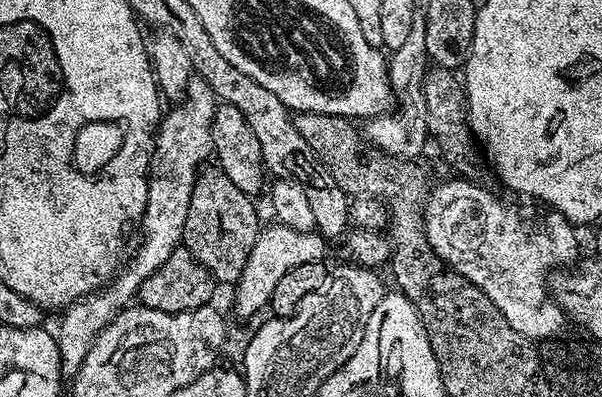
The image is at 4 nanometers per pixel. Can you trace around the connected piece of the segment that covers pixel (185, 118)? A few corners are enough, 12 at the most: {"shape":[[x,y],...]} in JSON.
{"shape":[[194,77],[161,118],[140,244],[59,316],[65,376],[181,246],[218,100]]}

